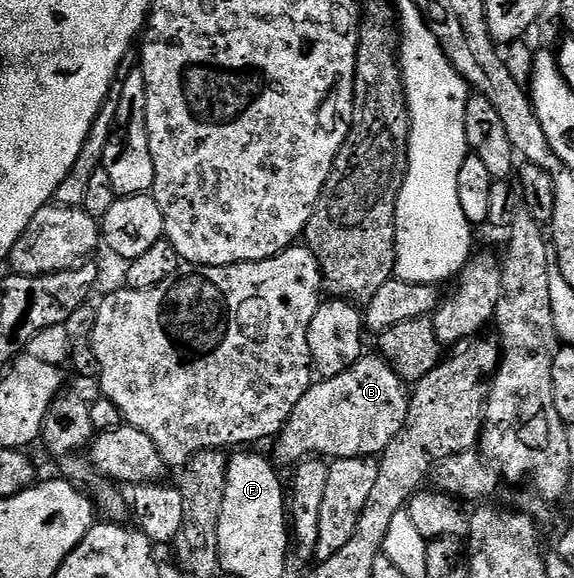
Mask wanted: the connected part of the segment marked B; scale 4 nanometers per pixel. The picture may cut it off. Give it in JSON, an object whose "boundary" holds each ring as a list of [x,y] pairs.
{"boundary":[[[365,354],[347,372],[312,383],[274,441],[274,459],[280,465],[294,466],[308,458],[378,457],[405,426],[408,399],[408,385],[386,360],[378,354]]]}

